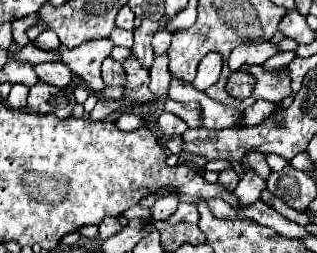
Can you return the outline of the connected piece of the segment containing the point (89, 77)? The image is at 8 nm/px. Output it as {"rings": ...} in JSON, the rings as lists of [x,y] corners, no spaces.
{"rings":[[[95,39],[79,45],[77,49],[69,49],[65,45],[59,45],[55,53],[61,55],[61,61],[77,75],[81,77],[93,93],[101,93],[105,87],[101,79],[101,63],[113,49],[113,43],[109,39]]]}

